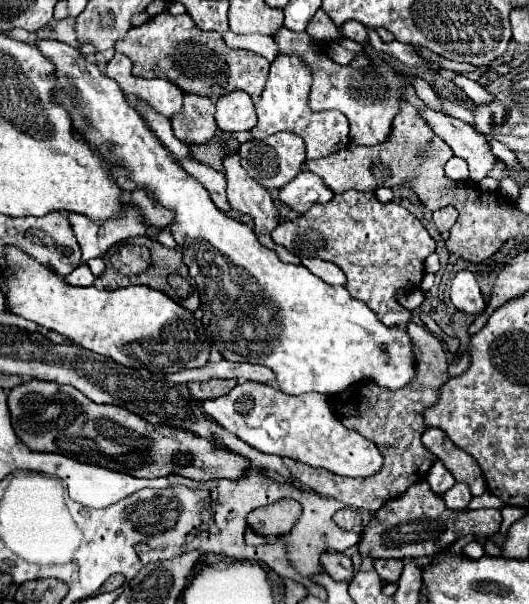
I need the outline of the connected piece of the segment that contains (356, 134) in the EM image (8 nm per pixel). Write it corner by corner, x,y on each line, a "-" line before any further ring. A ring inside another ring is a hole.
281,27
273,39
277,41
279,53
297,53
313,73
313,85
309,91
309,109
341,111
351,123
351,139
357,145
377,145
387,139
391,131
391,121
397,115
397,103
403,97
403,81
393,73
387,63
371,63
367,69
353,69
351,65
337,65
327,53
315,45
315,41
303,31
293,33
291,29

